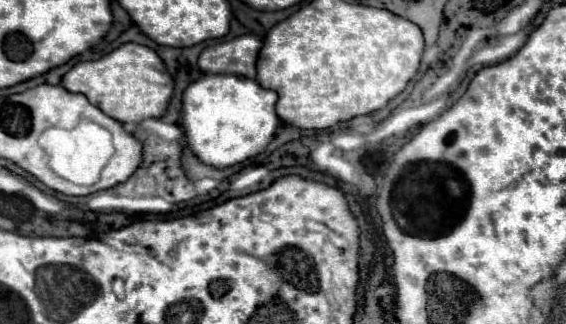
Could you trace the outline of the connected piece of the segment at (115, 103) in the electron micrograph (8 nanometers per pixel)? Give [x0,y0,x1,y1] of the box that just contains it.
[61,43,173,123]

